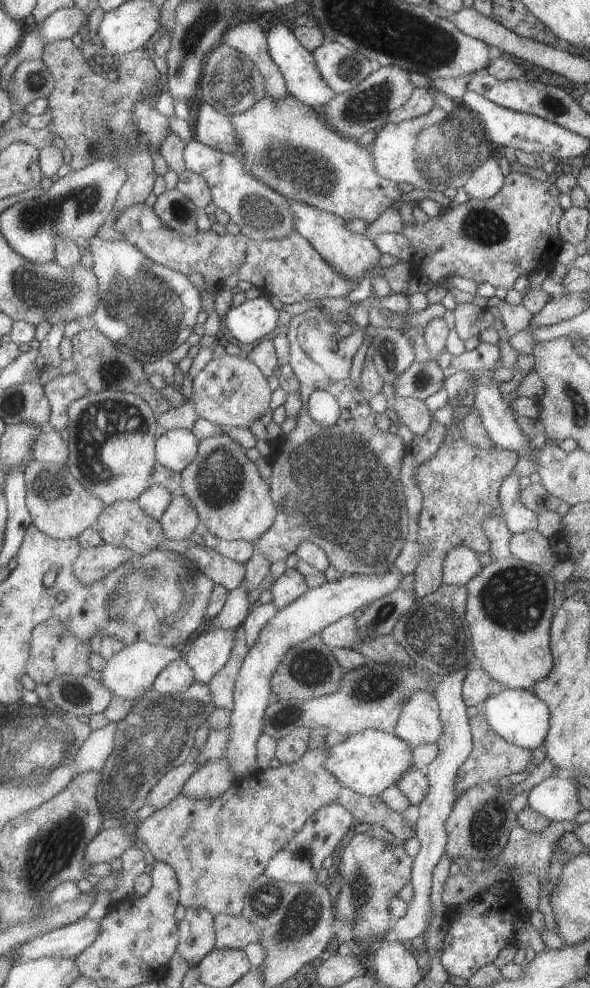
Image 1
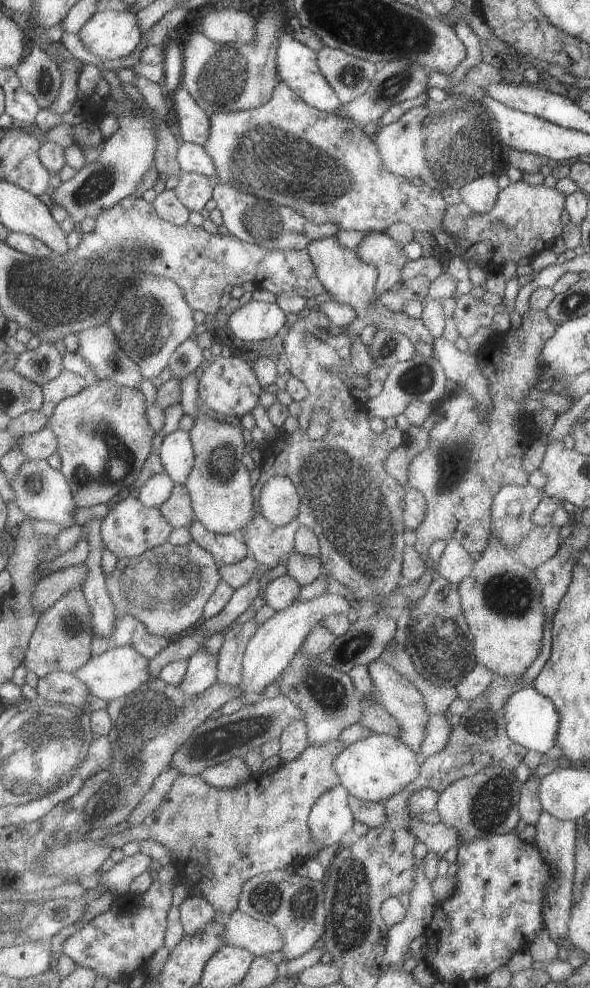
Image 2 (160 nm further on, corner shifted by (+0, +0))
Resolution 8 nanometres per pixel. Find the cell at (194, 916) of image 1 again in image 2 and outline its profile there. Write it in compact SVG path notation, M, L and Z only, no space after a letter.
M188 893L179 906L180 918L185 934L196 935L204 931L217 918L215 907L209 899L201 893Z

